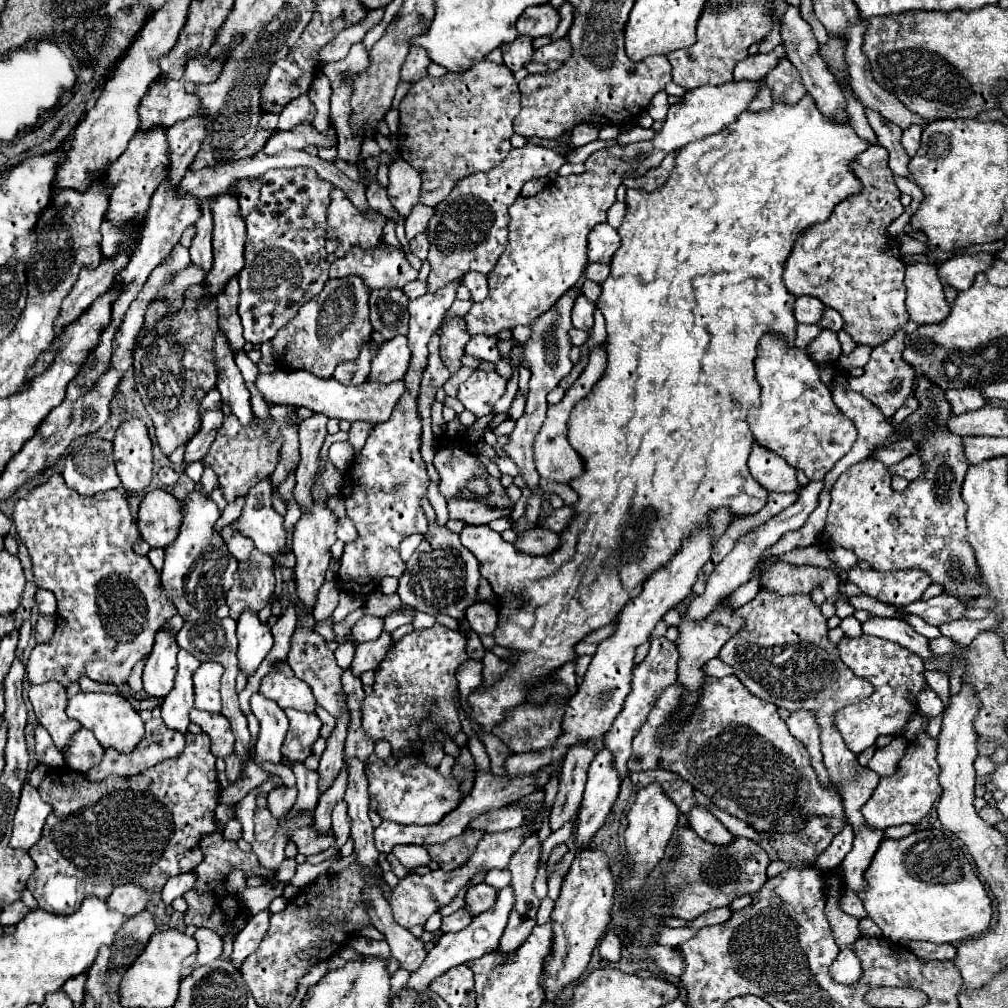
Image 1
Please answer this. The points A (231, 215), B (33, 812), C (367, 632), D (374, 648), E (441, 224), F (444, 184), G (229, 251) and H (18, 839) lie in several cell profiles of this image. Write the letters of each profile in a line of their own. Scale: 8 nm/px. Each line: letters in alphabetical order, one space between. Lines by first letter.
A G
B H
C
D
E
F

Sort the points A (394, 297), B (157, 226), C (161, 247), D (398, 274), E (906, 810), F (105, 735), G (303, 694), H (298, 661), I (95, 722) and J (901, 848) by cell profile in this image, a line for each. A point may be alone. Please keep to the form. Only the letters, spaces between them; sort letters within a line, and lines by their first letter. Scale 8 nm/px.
A
B C
D
E
F I
G
H
J

